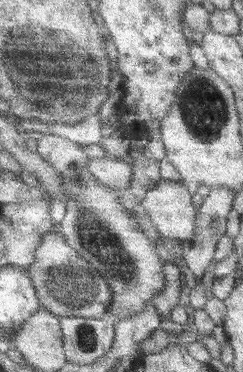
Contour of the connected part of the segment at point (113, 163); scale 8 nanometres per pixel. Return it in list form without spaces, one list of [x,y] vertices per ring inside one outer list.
[[[102,157],[91,161],[91,171],[99,183],[120,192],[129,192],[134,176],[133,166],[127,159]]]

